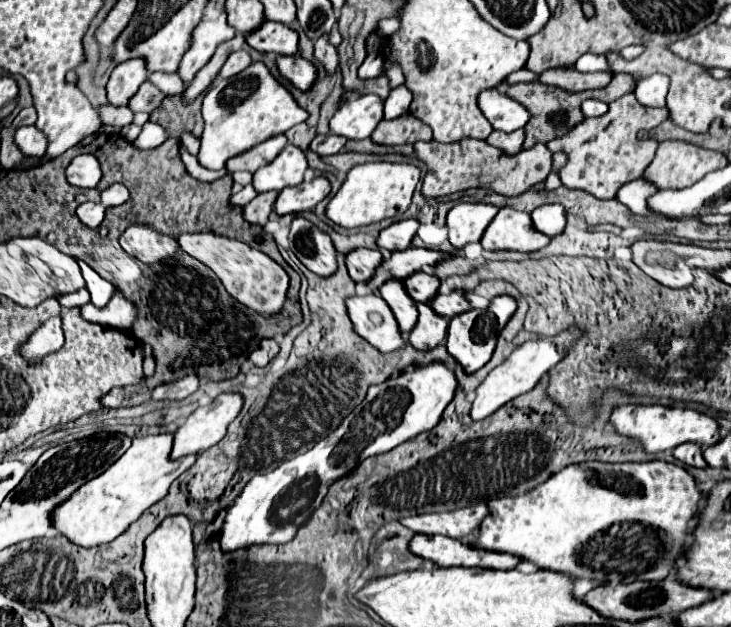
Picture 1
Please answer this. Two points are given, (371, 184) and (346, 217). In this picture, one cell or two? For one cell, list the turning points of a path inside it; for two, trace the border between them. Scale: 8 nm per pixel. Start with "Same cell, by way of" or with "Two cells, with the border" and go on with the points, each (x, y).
Same cell, by way of (358, 199)

